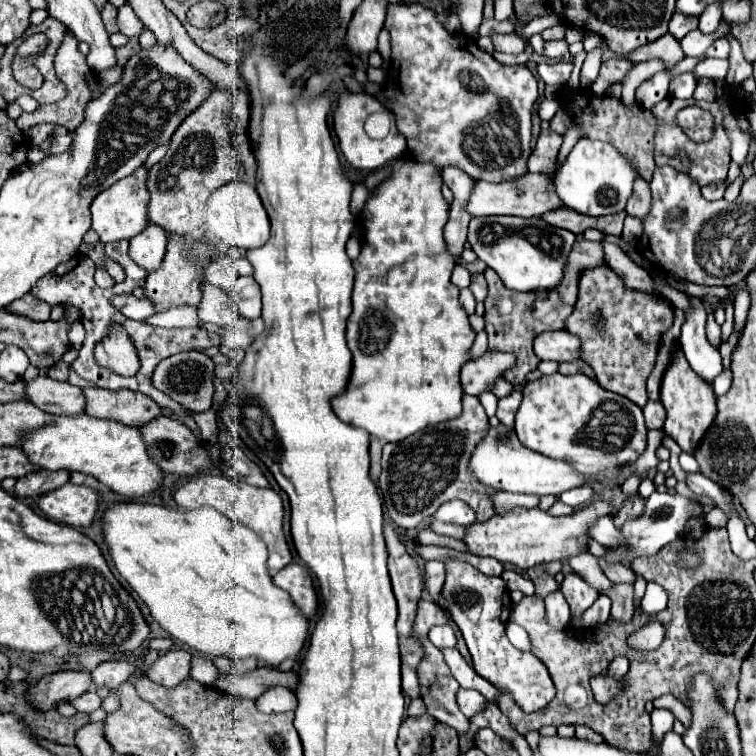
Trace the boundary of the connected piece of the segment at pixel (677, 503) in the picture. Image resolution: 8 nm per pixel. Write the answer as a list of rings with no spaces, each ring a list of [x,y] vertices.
[[[653,492],[649,498],[647,498],[647,506],[645,506],[645,512],[643,516],[639,518],[633,518],[633,520],[627,520],[619,532],[625,540],[625,546],[607,546],[607,554],[603,556],[603,560],[613,566],[613,564],[625,564],[625,566],[631,566],[633,560],[637,558],[653,558],[659,554],[659,550],[667,544],[667,542],[673,542],[677,538],[683,536],[683,528],[689,520],[689,508],[691,508],[691,500],[685,498],[685,496],[671,496],[671,494],[659,494],[659,492]]]

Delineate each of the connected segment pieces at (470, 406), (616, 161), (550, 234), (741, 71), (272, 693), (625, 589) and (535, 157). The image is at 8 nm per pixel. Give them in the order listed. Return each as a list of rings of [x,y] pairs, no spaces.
[[[463,396],[463,412],[459,418],[441,422],[421,430],[419,434],[405,438],[403,442],[385,444],[381,456],[381,478],[379,490],[391,520],[403,530],[415,530],[427,518],[431,518],[437,508],[453,498],[467,502],[475,512],[477,520],[489,520],[493,512],[491,496],[497,492],[493,488],[483,486],[469,472],[469,456],[475,450],[475,444],[483,438],[489,428],[487,414],[477,396]]]
[[[581,138],[569,152],[563,166],[555,172],[553,184],[563,206],[587,216],[605,216],[625,210],[635,176],[637,172],[611,144]]]
[[[483,216],[473,218],[467,236],[473,252],[493,268],[501,282],[515,292],[555,290],[567,266],[567,256],[573,248],[575,234],[559,230],[541,218],[517,218],[517,216]]]
[[[725,32],[725,38],[729,40],[731,52],[733,52],[733,64],[729,64],[729,72],[727,72],[725,82],[727,82],[727,84],[741,84],[747,76],[753,74],[753,66],[743,58],[741,46],[739,46],[739,42],[731,36],[731,32]]]
[[[273,686],[273,688],[267,688],[267,692],[263,692],[255,700],[255,704],[265,714],[277,714],[277,712],[295,710],[297,708],[297,698],[295,698],[295,694],[289,688]]]
[[[615,584],[607,596],[611,598],[613,606],[611,606],[611,616],[609,622],[619,622],[625,624],[633,618],[635,614],[635,606],[633,606],[633,584]]]
[[[543,130],[539,134],[539,140],[537,140],[537,146],[535,150],[531,152],[529,156],[529,162],[527,162],[527,168],[531,172],[545,172],[551,168],[553,160],[557,158],[557,152],[561,148],[561,136],[557,132],[551,132],[551,130]]]

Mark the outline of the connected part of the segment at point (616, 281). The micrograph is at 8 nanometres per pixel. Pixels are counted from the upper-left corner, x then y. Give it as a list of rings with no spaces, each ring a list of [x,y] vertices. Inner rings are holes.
[[[599,264],[595,268],[587,268],[579,276],[579,296],[573,314],[565,320],[565,330],[571,332],[573,336],[579,336],[581,340],[581,360],[587,362],[597,376],[597,382],[611,392],[617,392],[637,406],[647,404],[647,394],[645,394],[645,380],[655,366],[655,356],[657,356],[657,342],[659,336],[673,324],[673,310],[665,300],[657,298],[657,316],[653,314],[653,298],[643,292],[635,292],[623,284],[623,278],[607,264]]]

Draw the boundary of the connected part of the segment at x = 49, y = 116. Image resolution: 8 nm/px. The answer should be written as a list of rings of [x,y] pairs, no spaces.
[[[67,32],[67,36],[65,36],[61,48],[57,50],[57,56],[55,56],[55,72],[59,74],[59,80],[65,84],[67,96],[61,98],[61,100],[55,102],[55,104],[41,104],[35,112],[23,112],[23,114],[17,118],[19,130],[25,132],[25,130],[29,130],[31,126],[43,124],[43,122],[61,124],[61,126],[65,126],[67,130],[73,130],[73,128],[77,128],[77,124],[83,120],[85,104],[101,94],[101,86],[99,86],[99,82],[97,82],[97,74],[95,74],[91,68],[87,68],[85,58],[83,58],[83,56],[79,54],[79,50],[77,50],[77,38],[75,38],[71,32]]]

